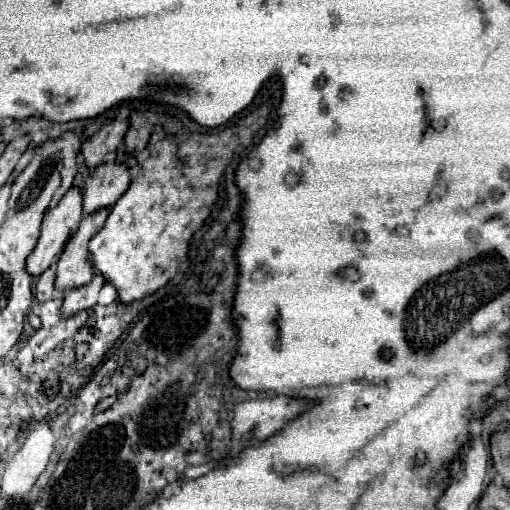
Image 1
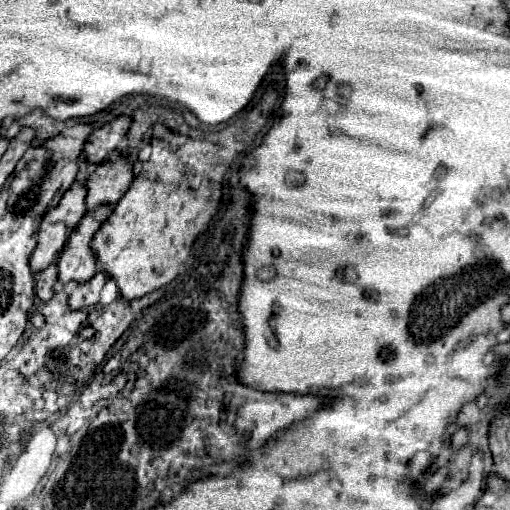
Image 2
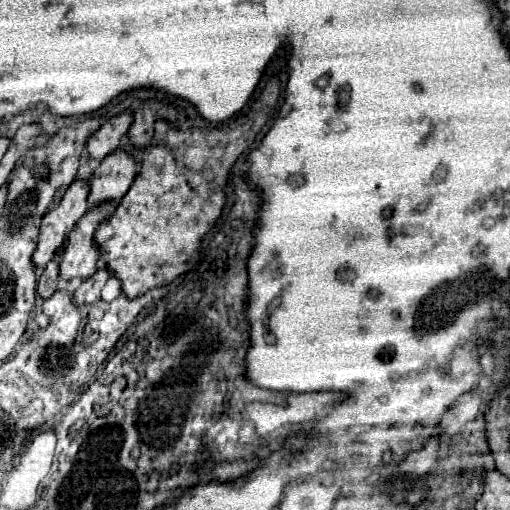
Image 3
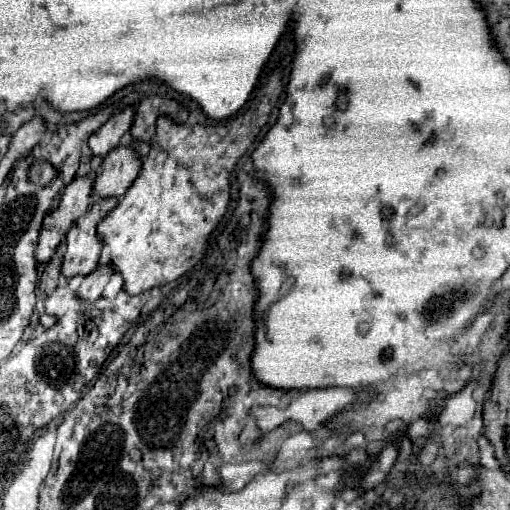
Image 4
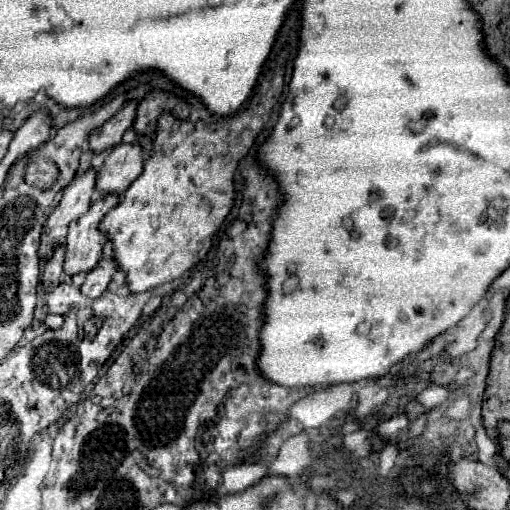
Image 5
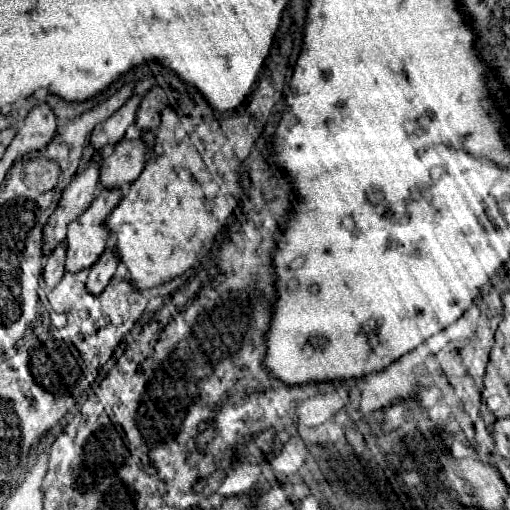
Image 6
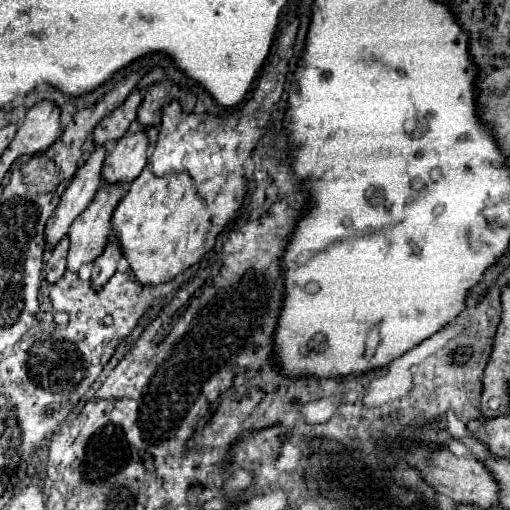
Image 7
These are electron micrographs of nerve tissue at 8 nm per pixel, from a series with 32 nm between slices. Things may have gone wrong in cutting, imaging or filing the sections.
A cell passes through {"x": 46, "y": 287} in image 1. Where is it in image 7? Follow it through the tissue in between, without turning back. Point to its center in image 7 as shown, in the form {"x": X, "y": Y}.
{"x": 57, "y": 264}

